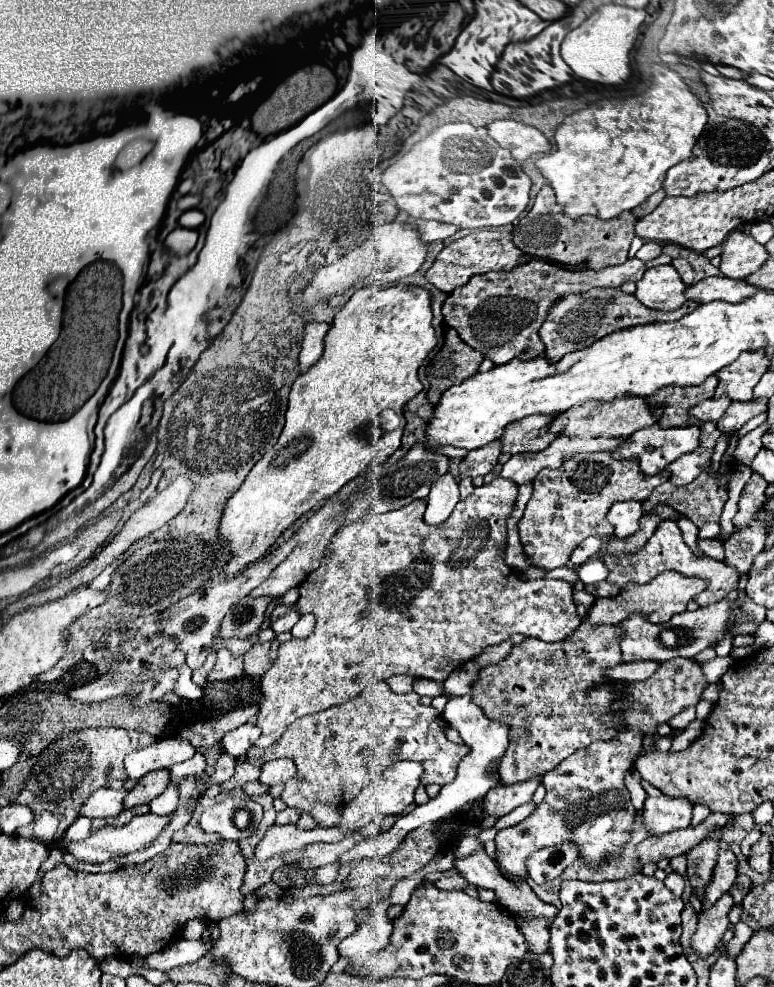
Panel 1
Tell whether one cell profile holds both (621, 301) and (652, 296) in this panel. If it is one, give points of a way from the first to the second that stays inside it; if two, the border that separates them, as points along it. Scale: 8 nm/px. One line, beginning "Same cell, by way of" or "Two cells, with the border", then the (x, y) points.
Two cells, with the border (634, 293), (644, 306), (657, 311), (677, 310), (687, 301)

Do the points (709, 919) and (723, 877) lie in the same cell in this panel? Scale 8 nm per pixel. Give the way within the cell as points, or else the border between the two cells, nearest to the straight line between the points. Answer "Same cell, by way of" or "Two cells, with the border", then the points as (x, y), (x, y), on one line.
Two cells, with the border (703, 909), (708, 909), (709, 907), (712, 907), (724, 894), (728, 893)

